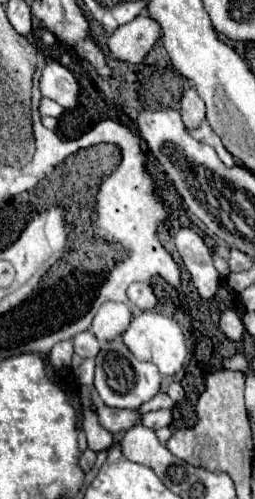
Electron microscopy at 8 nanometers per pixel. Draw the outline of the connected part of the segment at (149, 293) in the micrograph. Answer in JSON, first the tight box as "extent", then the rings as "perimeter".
{"extent":[128,281,158,311],"perimeter":[[[142,281],[132,283],[128,287],[128,299],[132,301],[132,305],[136,305],[142,311],[150,311],[158,305],[158,297],[154,295],[152,287],[148,283],[142,283]]]}

